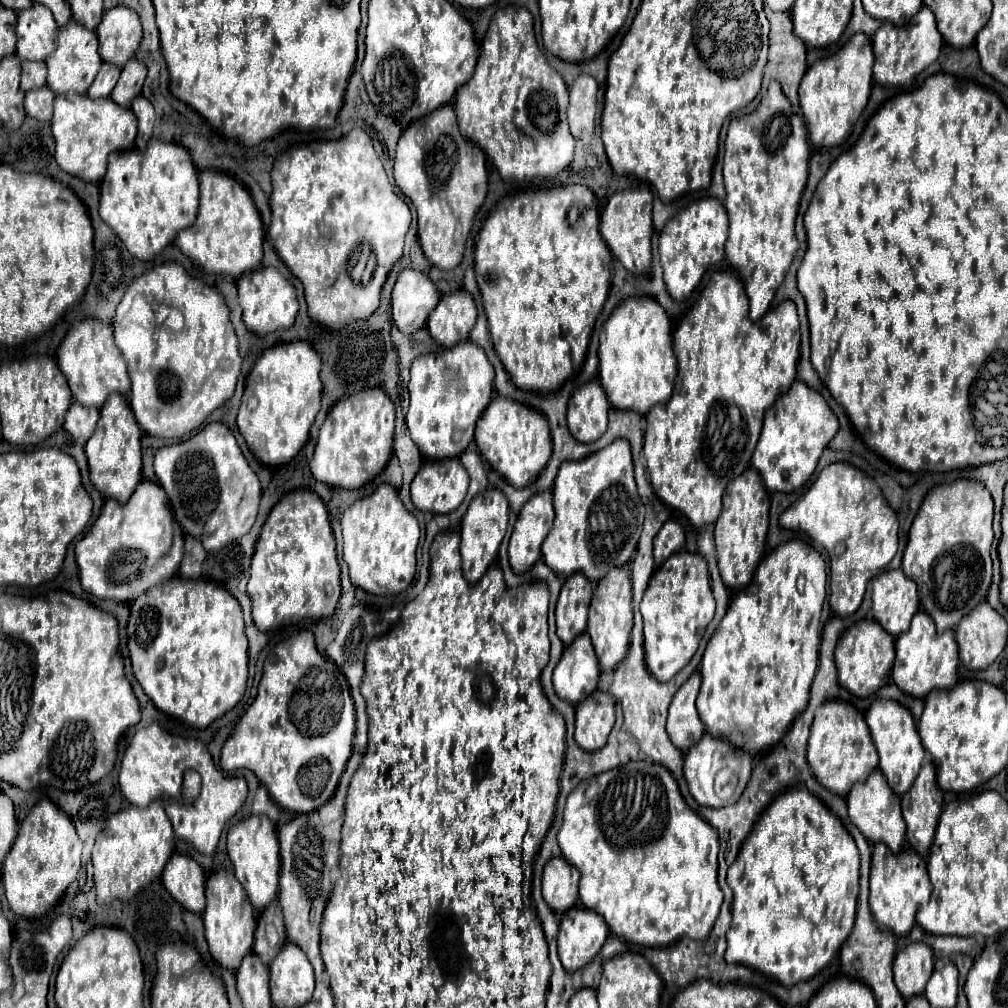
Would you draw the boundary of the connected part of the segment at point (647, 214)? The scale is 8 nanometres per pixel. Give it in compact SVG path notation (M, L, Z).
M647 186L623 190L611 196L605 210L601 212L599 232L613 252L613 256L633 274L645 274L651 268L651 234L653 234L653 218L651 218L653 194Z

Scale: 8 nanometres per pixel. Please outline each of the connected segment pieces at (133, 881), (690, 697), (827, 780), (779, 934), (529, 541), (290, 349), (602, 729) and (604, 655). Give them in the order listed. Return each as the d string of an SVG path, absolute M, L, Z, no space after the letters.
M155 800L153 804L145 806L145 808L137 808L137 806L129 806L117 814L113 814L109 818L109 824L105 826L105 830L99 834L99 838L95 840L93 846L93 882L95 882L95 894L97 894L97 902L99 904L109 904L113 900L121 900L121 902L131 902L133 896L149 886L153 880L157 880L165 868L165 864L169 862L171 854L175 850L175 834L171 828L171 822L165 814L163 802Z
M695 672L673 696L673 702L669 706L669 718L667 718L667 734L671 742L681 750L687 752L693 744L701 740L705 734L705 726L701 724L695 708L695 700L699 694L701 674Z
M829 700L825 702L813 720L807 760L815 774L815 778L833 794L847 796L851 786L857 782L865 782L867 776L877 768L879 756L873 748L873 740L869 736L869 728L865 724L865 716L851 704Z
M805 786L773 799L741 846L727 880L733 890L733 924L727 934L725 960L773 976L787 988L821 972L853 930L859 894L859 850L843 822Z
M539 492L521 508L509 540L509 562L515 574L527 572L541 558L541 544L553 528L553 520L551 492Z
M283 342L261 354L247 376L237 426L249 450L267 466L287 464L305 446L321 408L321 358L309 342Z
M595 690L589 698L577 704L575 710L577 710L575 722L577 744L587 752L603 748L615 724L615 698L609 692Z
M617 568L605 576L595 588L591 606L589 606L589 622L587 622L587 634L591 636L601 672L611 672L617 668L617 664L623 660L623 656L629 650L631 640L631 628L633 628L633 606L631 606L631 576L629 568Z

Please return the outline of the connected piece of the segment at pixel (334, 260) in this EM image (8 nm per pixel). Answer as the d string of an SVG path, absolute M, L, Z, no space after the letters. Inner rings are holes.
M353 128L347 136L339 140L316 140L293 146L279 154L271 172L273 178L273 194L271 194L271 226L269 236L279 258L287 264L287 268L301 280L305 288L305 300L309 308L309 316L327 326L331 332L339 332L345 324L353 320L367 320L379 306L381 288L387 280L391 266L399 260L403 252L403 240L411 224L411 210L403 198L393 192L393 186L385 174L381 158L377 156L371 138L365 130ZM323 220L335 228L335 238L327 240L319 230L317 222ZM357 244L371 244L377 254L377 290L361 290L347 270L349 254Z

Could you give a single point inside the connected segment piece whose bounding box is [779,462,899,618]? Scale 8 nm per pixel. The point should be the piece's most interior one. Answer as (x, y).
(844, 510)

